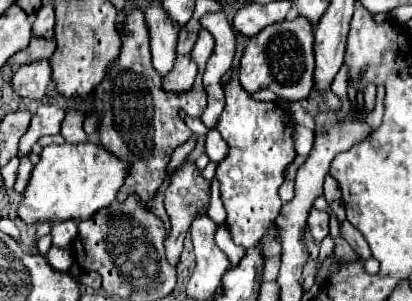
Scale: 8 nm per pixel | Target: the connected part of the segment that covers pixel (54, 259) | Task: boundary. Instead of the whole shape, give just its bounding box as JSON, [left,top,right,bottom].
[46,247,74,271]

